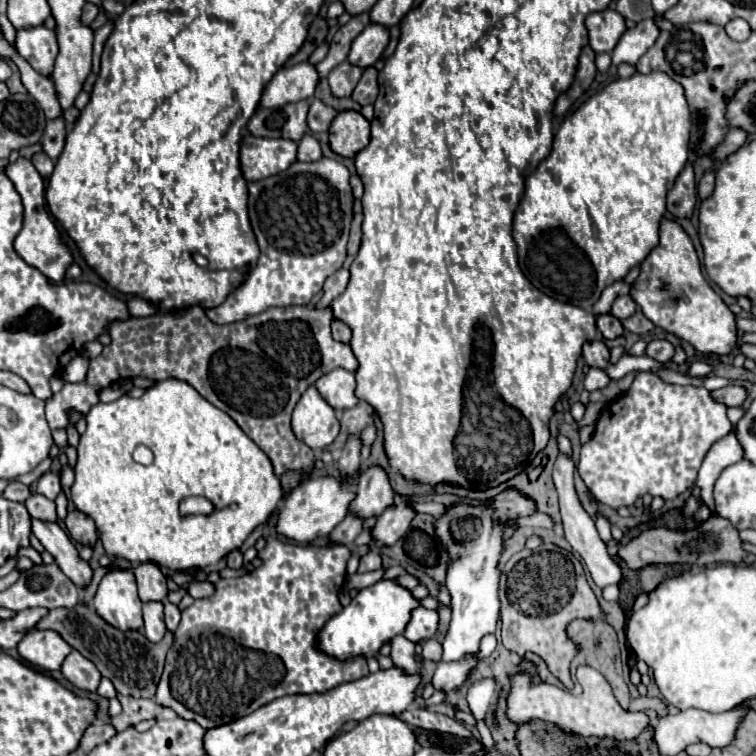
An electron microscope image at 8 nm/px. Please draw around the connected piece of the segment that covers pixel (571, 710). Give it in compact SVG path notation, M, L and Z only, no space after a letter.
M578 667L576 679L582 687L580 695L574 695L566 689L560 689L550 683L532 685L530 673L516 671L510 675L510 693L506 697L506 717L514 725L526 725L534 719L554 723L558 729L578 737L612 737L612 739L636 739L648 725L650 719L646 713L624 711L613 694L610 683L592 667Z

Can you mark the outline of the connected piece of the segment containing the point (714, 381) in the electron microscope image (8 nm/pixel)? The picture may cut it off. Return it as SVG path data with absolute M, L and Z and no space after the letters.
M708 375L708 377L704 377L704 387L708 389L708 391L714 391L714 389L720 389L720 387L726 387L730 383L730 379L724 377L718 377L718 375Z

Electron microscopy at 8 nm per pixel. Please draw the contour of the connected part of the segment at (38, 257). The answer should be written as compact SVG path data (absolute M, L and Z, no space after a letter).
M20 157L16 163L10 163L6 167L6 175L10 177L10 181L14 183L16 191L22 197L24 203L24 227L18 233L16 241L14 241L14 249L16 253L30 263L32 267L36 267L40 273L44 273L50 281L62 281L66 269L72 265L72 253L70 249L60 241L60 233L56 229L56 223L52 221L48 209L46 209L46 201L44 201L44 179L40 177L40 173L34 169L34 165Z

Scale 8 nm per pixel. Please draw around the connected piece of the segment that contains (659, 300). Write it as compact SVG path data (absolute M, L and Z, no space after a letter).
M662 219L660 243L640 265L640 275L630 287L630 295L642 313L664 331L694 345L700 353L726 355L736 345L736 321L720 295L706 283L696 249L686 231L674 219Z

